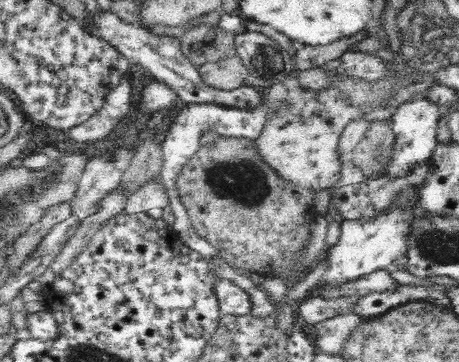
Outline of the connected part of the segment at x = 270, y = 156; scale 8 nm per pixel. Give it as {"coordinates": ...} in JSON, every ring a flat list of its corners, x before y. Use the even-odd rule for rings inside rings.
{"coordinates":[[286,73,282,82,264,90,266,123,251,145,259,158,288,185,331,190,340,177,342,161,337,150,340,134,350,122,363,120,365,116,357,107,348,105,337,89,304,91,300,87,286,89,286,85,299,85,295,73]]}

